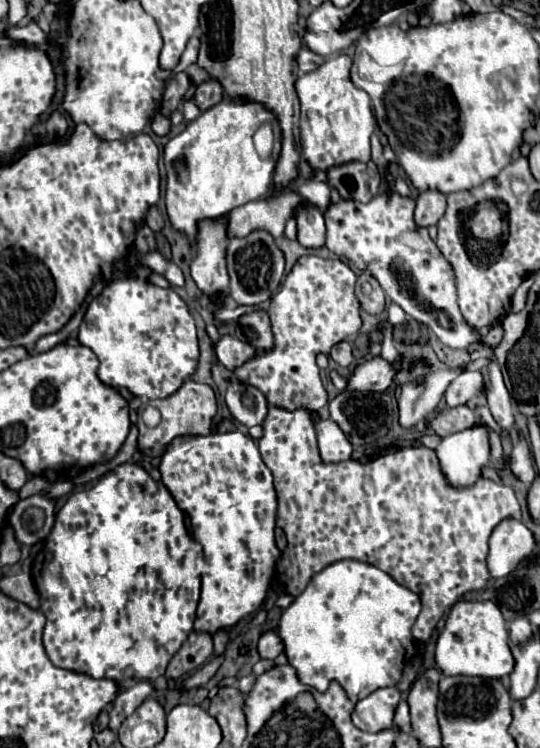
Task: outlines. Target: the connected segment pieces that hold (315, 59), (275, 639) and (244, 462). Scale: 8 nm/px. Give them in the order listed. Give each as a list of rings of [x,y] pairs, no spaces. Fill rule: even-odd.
[[[301,48],[299,50],[299,54],[297,54],[297,66],[299,66],[299,70],[301,72],[311,72],[311,70],[315,70],[317,66],[321,66],[323,64],[323,56],[319,56],[319,54],[313,54],[309,48]]]
[[[265,632],[259,640],[259,656],[267,660],[275,660],[283,652],[283,642],[275,632]]]
[[[235,430],[225,434],[175,438],[161,458],[159,472],[161,482],[173,494],[177,506],[189,514],[193,538],[203,546],[205,552],[205,574],[195,618],[195,632],[213,634],[219,630],[229,630],[263,604],[275,564],[281,556],[273,538],[277,496],[273,490],[271,470],[265,466],[253,438]]]

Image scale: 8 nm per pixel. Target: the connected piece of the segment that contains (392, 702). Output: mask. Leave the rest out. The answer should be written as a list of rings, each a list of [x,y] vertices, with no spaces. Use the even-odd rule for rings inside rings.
[[[397,688],[375,690],[355,704],[355,710],[351,714],[353,724],[365,732],[381,732],[385,728],[391,728],[399,700],[401,692]]]

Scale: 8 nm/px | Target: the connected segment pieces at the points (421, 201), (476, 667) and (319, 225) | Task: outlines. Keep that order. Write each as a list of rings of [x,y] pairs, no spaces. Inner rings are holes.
[[[421,192],[415,206],[415,224],[427,228],[439,222],[445,214],[445,194],[441,192]]]
[[[457,602],[437,638],[435,662],[445,676],[489,676],[505,678],[513,672],[515,660],[509,650],[509,632],[501,610],[493,602]]]
[[[301,204],[293,212],[297,220],[297,240],[307,248],[321,248],[325,244],[325,218],[317,208]]]

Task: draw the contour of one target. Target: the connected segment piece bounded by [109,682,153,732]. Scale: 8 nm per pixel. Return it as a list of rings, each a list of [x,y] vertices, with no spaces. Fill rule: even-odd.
[[[137,682],[135,686],[127,688],[125,692],[121,692],[121,694],[117,696],[117,700],[113,702],[111,722],[109,722],[109,728],[111,728],[113,732],[117,732],[119,726],[121,726],[121,722],[123,722],[127,716],[131,716],[131,714],[143,704],[143,700],[149,696],[151,688],[153,688],[151,682]]]

